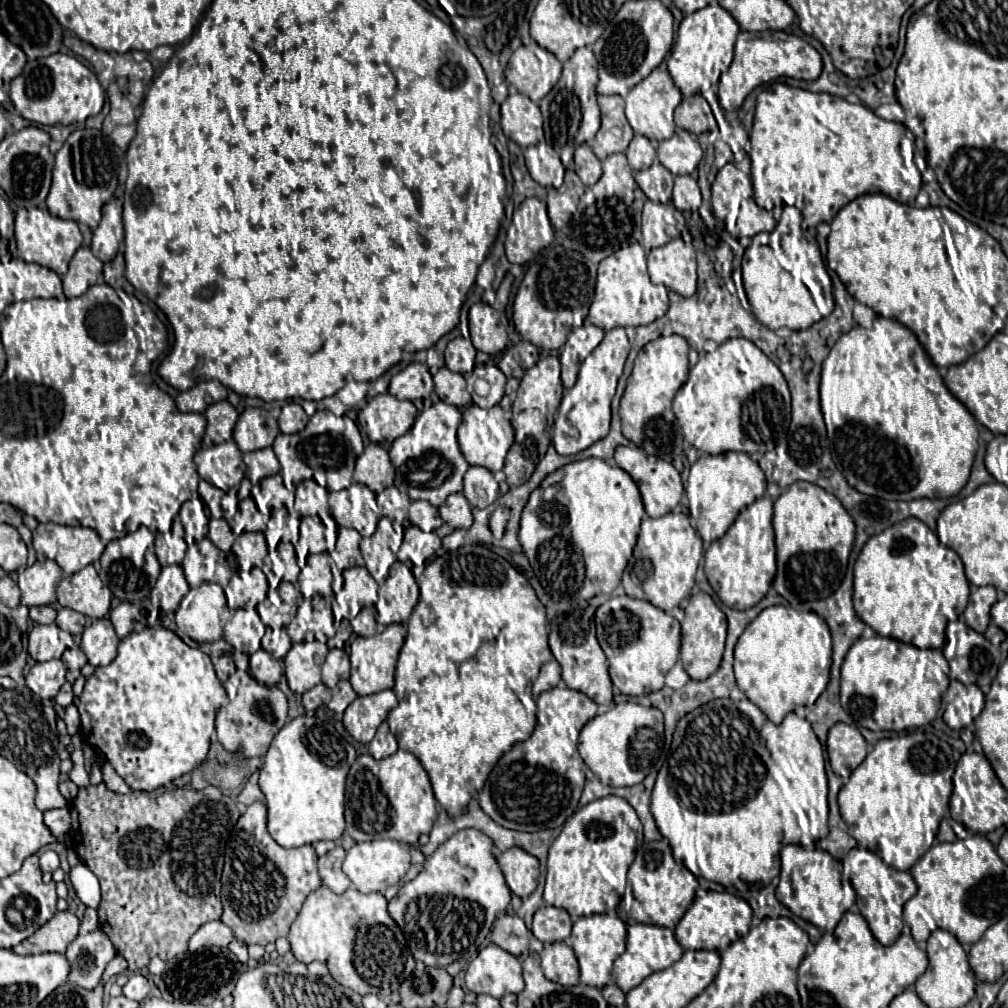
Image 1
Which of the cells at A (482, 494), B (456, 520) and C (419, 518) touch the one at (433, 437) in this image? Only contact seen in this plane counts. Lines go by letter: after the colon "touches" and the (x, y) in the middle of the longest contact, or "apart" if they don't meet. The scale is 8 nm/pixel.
A: touches (463, 477)
B: touches (447, 497)
C: touches (426, 501)

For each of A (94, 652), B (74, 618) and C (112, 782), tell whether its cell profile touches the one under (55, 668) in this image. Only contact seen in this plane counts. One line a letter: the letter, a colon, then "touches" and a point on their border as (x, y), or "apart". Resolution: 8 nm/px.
A: apart
B: apart
C: apart

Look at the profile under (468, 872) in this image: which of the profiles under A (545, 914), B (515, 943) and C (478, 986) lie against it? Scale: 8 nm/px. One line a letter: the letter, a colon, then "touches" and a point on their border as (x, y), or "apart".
A: apart
B: touches (494, 920)
C: touches (472, 958)

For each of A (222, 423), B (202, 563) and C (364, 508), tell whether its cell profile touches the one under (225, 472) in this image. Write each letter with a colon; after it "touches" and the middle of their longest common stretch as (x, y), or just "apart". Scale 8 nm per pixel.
A: touches (217, 444)
B: apart
C: apart

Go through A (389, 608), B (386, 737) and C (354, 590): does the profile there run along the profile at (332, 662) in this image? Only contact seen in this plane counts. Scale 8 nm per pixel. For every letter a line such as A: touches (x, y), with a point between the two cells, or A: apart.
A: apart
B: apart
C: apart

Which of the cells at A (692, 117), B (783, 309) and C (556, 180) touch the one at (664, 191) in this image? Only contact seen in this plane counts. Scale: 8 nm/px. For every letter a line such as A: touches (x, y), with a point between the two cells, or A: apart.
A: apart
B: apart
C: apart

